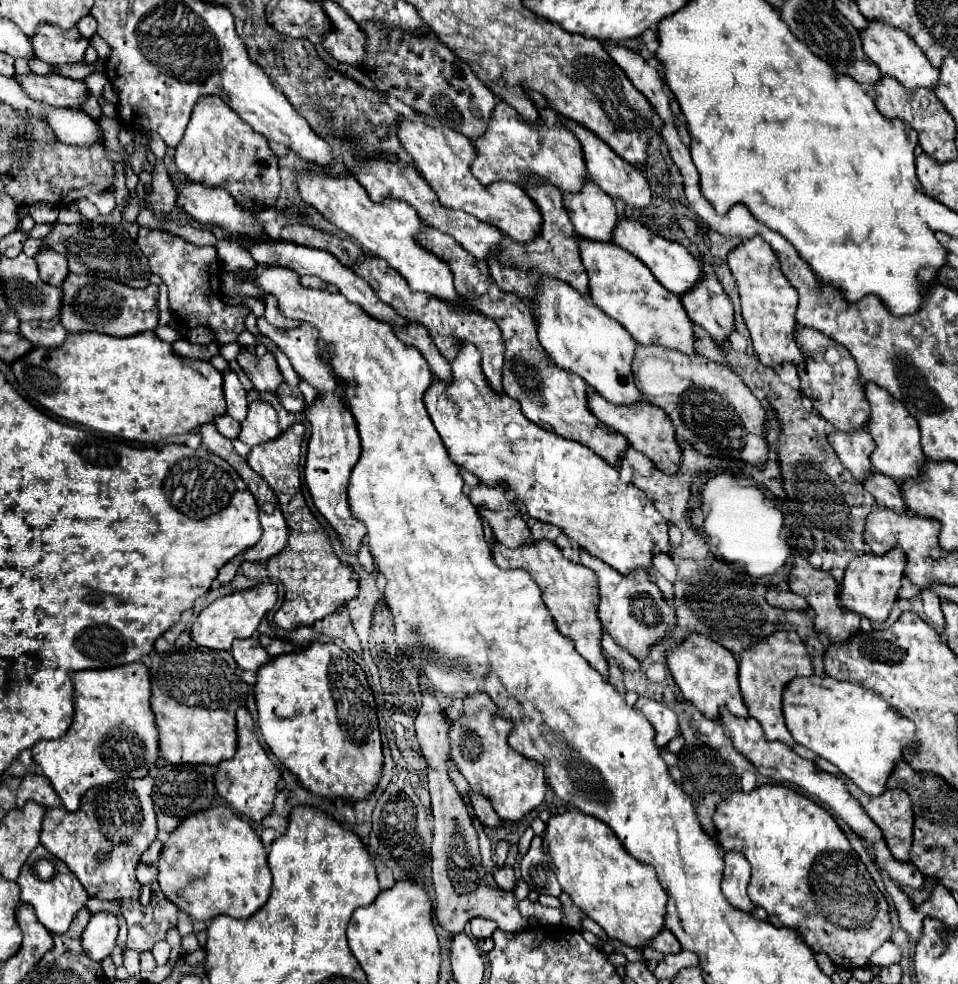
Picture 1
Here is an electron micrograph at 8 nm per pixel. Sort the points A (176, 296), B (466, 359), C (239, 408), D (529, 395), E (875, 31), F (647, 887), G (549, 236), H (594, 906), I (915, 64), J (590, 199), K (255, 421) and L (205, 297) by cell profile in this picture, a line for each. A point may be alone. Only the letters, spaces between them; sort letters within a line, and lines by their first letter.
A L
B
C
D
E I
F H
G
J
K

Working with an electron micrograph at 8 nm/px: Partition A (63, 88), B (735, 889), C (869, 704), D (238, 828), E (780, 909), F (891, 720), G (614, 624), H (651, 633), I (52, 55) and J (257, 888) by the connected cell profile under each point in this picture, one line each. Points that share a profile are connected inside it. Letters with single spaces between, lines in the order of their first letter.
A
B
C F
D J
E
G H
I

